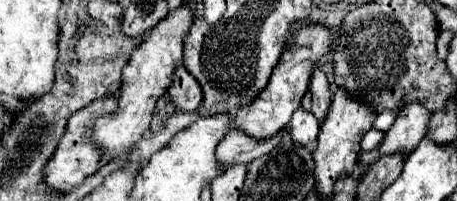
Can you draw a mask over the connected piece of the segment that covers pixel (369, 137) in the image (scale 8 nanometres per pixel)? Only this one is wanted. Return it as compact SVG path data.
M367 131L361 139L361 151L373 151L377 145L379 145L379 139L383 139L383 133L381 131Z

